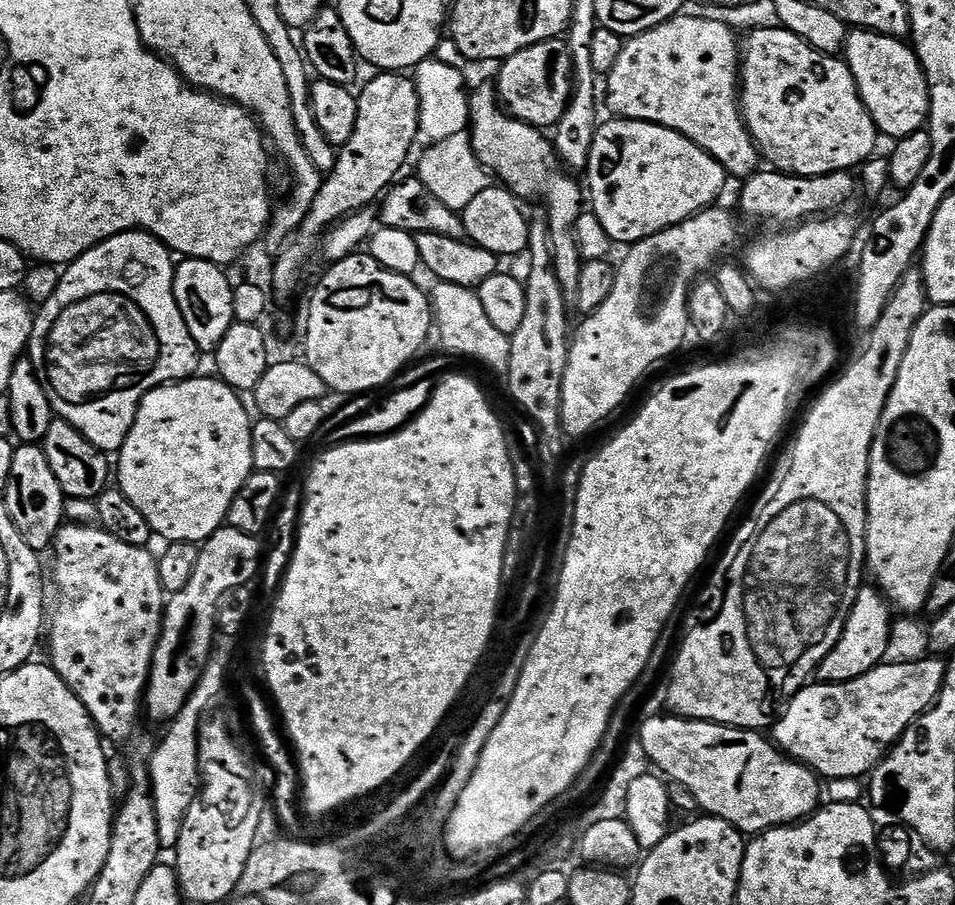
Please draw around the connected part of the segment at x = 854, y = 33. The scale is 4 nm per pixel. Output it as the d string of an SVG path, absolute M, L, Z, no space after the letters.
M858 28L849 31L842 56L854 74L858 94L881 137L892 136L893 141L898 141L927 125L928 79L924 77L920 59L905 41Z

